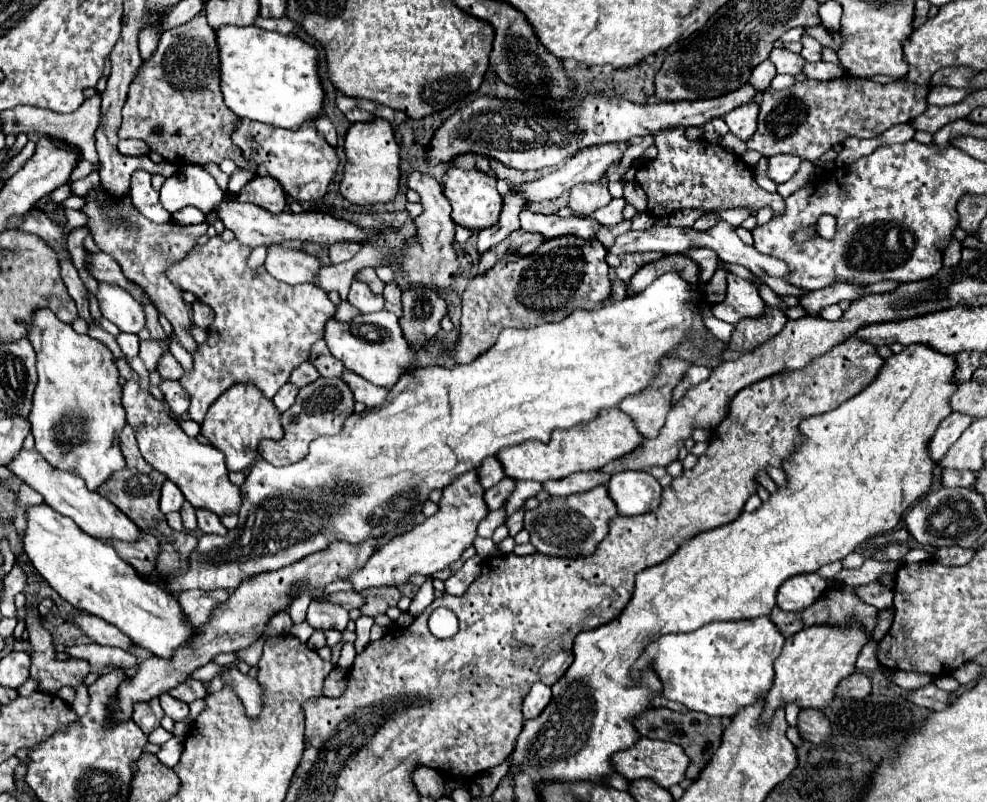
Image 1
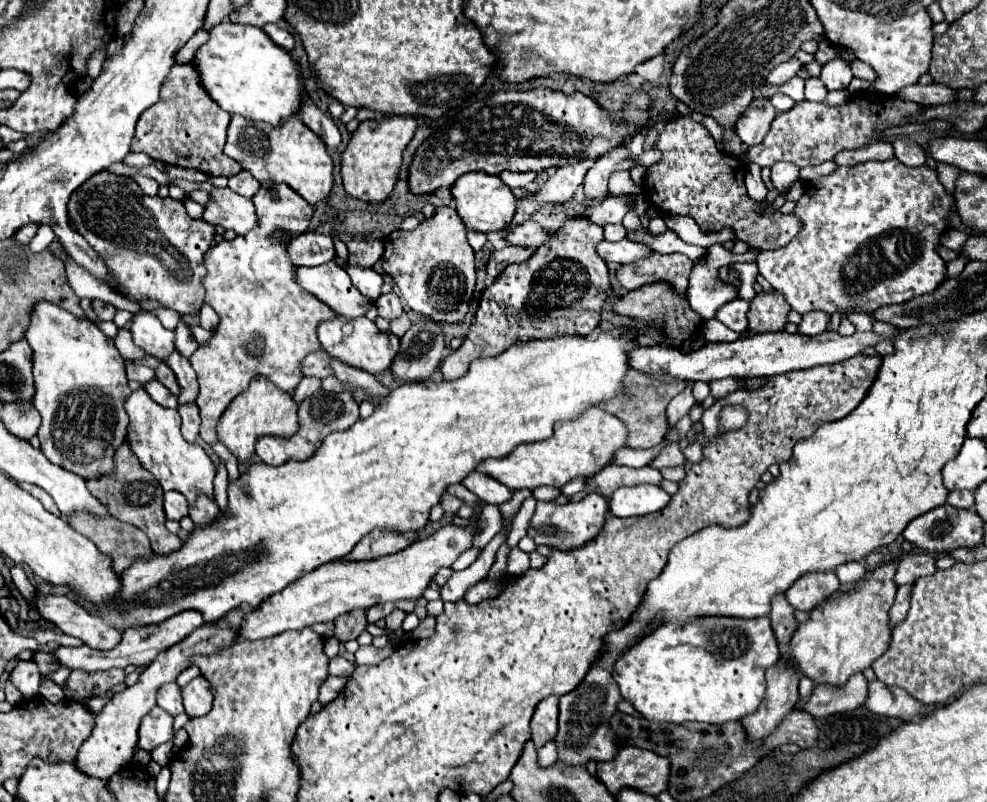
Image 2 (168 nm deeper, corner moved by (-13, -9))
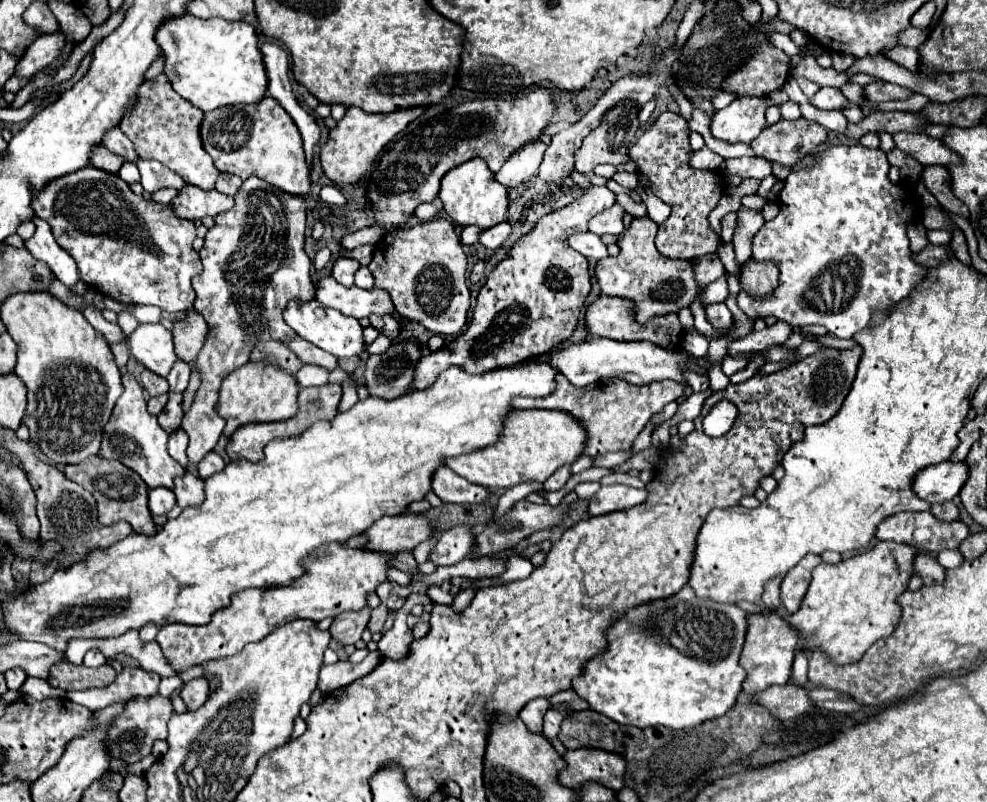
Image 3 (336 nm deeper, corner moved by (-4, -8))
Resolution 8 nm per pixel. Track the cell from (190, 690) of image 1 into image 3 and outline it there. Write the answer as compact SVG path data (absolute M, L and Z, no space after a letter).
M205 678L189 680L189 682L181 688L179 696L183 698L187 710L199 710L199 708L205 704L207 696L209 696L209 684L205 682Z

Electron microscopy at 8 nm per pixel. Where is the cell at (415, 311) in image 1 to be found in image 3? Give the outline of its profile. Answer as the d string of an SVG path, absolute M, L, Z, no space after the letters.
M417 338L393 342L385 354L369 356L365 364L365 382L371 396L395 398L405 394L415 376L415 366L423 356L423 346Z

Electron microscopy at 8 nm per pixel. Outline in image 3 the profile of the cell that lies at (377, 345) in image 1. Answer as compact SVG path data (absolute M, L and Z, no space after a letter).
M315 300L309 302L307 306L297 306L297 302L291 302L285 308L285 322L289 322L289 326L307 342L315 344L317 348L337 356L337 358L359 358L367 344L363 340L363 326L359 324L359 320L343 316L341 312L333 310L333 308L325 308L321 304L317 304Z

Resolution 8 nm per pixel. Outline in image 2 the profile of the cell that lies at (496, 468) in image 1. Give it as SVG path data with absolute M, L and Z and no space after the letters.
M472 471L464 481L462 485L468 489L468 491L474 491L474 495L478 495L480 501L484 503L494 503L494 505L502 505L504 501L508 501L512 497L512 491L498 483L496 479L484 475L484 473L478 473L478 471Z

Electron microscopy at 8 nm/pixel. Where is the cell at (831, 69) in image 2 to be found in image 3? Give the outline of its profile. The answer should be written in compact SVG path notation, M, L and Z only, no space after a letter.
M819 88L819 92L811 98L811 104L821 108L821 110L841 110L845 108L845 96L841 94L839 88Z

